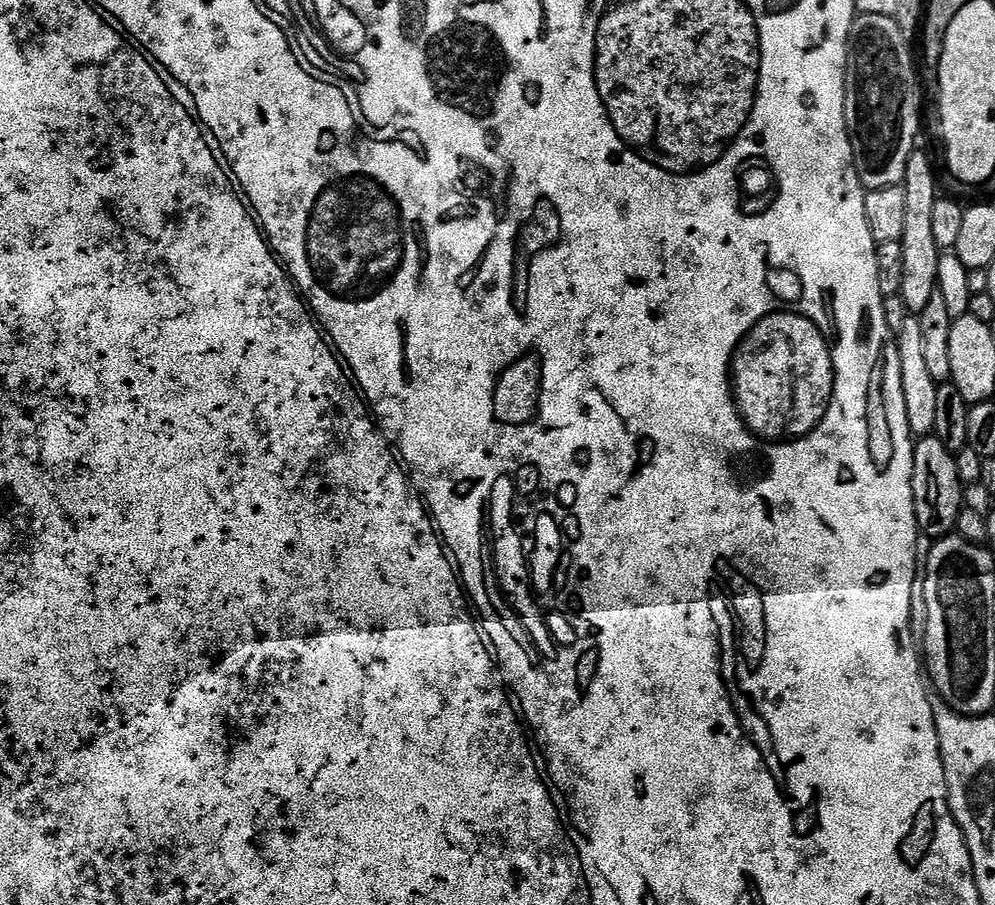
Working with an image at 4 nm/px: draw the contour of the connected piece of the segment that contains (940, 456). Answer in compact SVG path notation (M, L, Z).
M929 434L915 441L912 449L912 497L914 498L914 514L916 527L931 538L947 536L955 529L956 519L962 511L962 485L956 469L956 458L946 450L946 446L935 434Z

